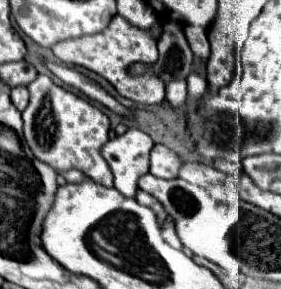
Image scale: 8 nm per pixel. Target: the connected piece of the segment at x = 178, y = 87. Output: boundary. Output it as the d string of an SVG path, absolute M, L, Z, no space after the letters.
M172 81L166 85L166 101L174 109L182 109L186 103L186 81Z

